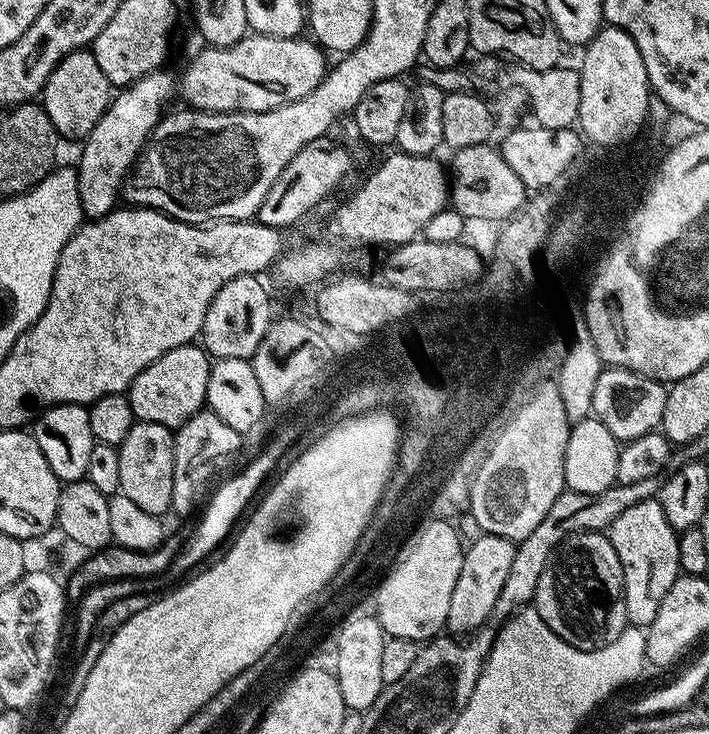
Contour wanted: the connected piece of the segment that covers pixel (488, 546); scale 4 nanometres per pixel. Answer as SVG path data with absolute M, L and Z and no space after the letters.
M477 535L477 540L467 546L464 561L458 570L458 582L454 582L454 594L450 594L450 614L446 625L449 633L468 634L481 627L488 615L493 615L498 594L506 583L517 545L504 536Z

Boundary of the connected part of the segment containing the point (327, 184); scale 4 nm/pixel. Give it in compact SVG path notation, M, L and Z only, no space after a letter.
M321 138L310 142L298 154L294 154L291 162L284 167L282 174L270 186L270 194L262 202L258 213L259 223L288 230L291 224L296 224L307 212L312 212L344 179L352 168L352 160L348 152L340 144L335 144L332 138Z

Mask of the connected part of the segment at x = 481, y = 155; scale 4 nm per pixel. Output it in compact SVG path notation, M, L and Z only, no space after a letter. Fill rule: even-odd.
M491 143L466 146L457 151L450 164L450 204L465 219L488 218L501 222L516 215L525 205L526 189L524 183L506 166L499 147Z

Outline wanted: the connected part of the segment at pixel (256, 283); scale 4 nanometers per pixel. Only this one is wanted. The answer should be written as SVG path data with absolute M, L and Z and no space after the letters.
M239 276L226 282L226 286L214 294L199 335L202 347L209 357L216 360L238 358L251 361L252 355L258 350L258 342L262 342L274 319L272 300L260 280L263 279L256 276Z

